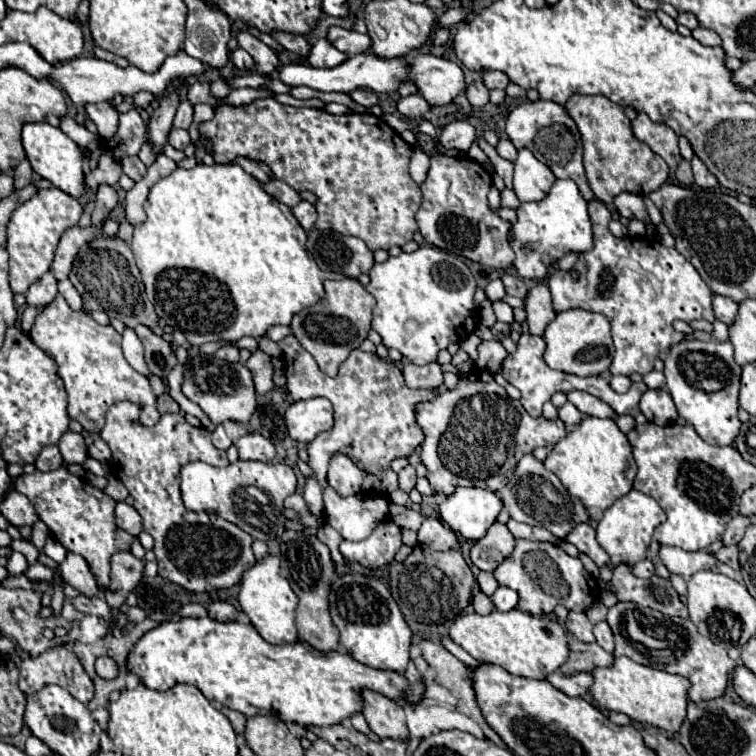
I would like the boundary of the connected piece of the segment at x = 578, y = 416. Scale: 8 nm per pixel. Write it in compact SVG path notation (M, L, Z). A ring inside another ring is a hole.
M567 402L565 406L559 408L559 418L565 422L565 424L579 424L583 420L583 414L571 404Z

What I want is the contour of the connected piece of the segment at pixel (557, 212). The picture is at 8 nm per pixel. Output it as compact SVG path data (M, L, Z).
M555 180L549 194L541 202L527 202L517 208L517 222L511 232L515 268L521 278L541 280L549 274L555 260L563 258L567 252L587 252L593 248L591 220L587 214L587 202L579 196L577 184L573 180Z

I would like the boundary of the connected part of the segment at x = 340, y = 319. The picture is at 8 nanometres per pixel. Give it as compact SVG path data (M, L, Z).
M355 278L325 280L323 286L325 296L317 304L293 316L291 334L317 360L319 368L323 368L325 374L335 376L339 364L349 356L349 352L359 348L367 338L367 332L371 330L371 310L375 306L375 298Z

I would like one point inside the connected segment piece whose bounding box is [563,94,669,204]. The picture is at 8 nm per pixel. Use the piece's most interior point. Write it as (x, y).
(615, 162)

